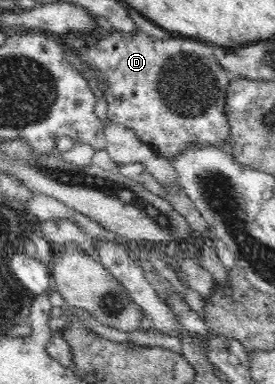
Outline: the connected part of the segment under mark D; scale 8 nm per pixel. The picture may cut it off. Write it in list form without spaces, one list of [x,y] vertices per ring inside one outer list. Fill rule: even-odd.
[[[113,30],[95,45],[105,54],[106,67],[102,72],[108,82],[105,92],[107,116],[110,122],[130,128],[159,155],[174,157],[189,145],[221,147],[230,136],[230,126],[224,108],[226,90],[232,76],[219,65],[211,45],[189,38],[154,40],[140,30],[125,33]]]

